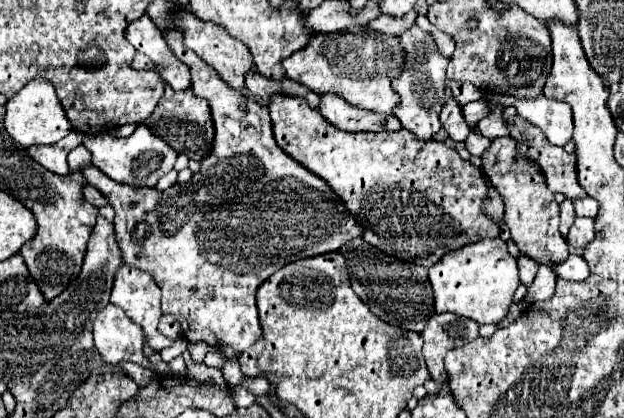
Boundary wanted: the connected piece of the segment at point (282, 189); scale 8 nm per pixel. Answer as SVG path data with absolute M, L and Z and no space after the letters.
M177 30L167 34L167 44L175 56L191 68L191 90L209 100L211 106L215 138L211 154L201 160L201 170L195 172L187 184L175 184L167 190L127 188L125 184L115 184L115 180L103 176L95 166L83 168L83 178L113 206L113 224L123 260L153 274L155 282L163 290L163 314L175 316L183 338L187 342L207 342L209 346L229 346L241 354L261 336L255 306L257 288L275 270L289 262L339 250L349 240L361 236L363 228L323 178L303 168L277 146L267 106L243 92L235 92L235 88L227 88L209 64L203 64L195 52L183 48L181 34Z

